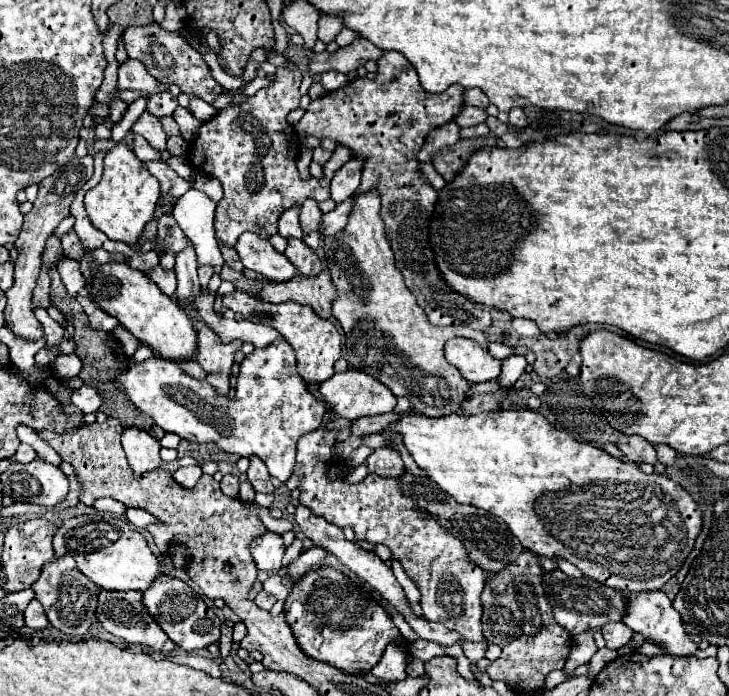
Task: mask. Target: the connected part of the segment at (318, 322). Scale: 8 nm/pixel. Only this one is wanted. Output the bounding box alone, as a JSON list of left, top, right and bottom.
[223,291,341,383]

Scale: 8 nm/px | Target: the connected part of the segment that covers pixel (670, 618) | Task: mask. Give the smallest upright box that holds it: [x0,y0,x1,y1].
[625,591,697,655]

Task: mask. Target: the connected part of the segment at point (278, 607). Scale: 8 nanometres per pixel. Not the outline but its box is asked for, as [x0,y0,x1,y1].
[263,573,290,616]

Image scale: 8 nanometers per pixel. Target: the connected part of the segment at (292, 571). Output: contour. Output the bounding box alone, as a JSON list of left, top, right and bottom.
[287,547,327,581]

